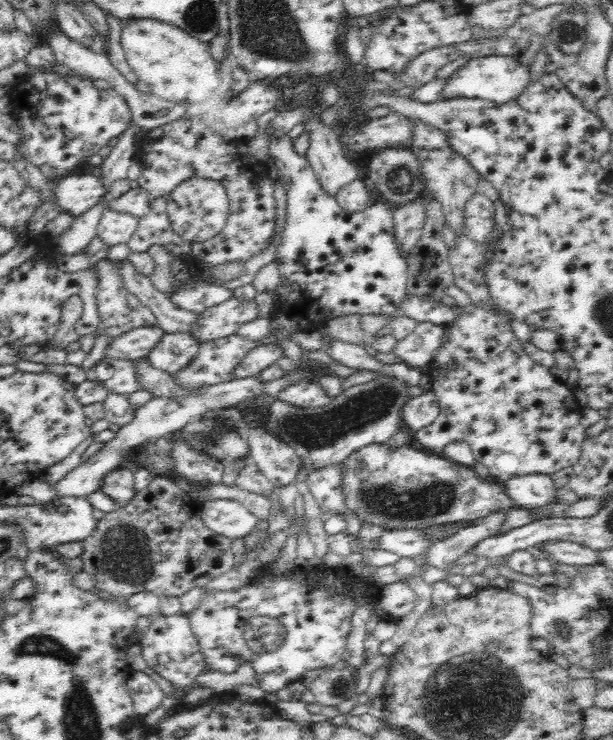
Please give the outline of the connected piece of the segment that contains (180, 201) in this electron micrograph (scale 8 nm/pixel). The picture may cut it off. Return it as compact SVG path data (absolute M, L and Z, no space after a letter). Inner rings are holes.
M194 176L178 182L178 186L168 196L167 213L174 232L182 239L193 243L204 242L216 236L227 224L231 213L230 200L220 182Z

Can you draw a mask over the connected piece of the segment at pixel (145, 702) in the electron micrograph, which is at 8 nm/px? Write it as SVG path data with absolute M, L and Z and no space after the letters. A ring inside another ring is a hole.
M134 671L128 677L126 688L130 691L135 712L142 718L161 706L165 696L158 683L150 677L149 671Z

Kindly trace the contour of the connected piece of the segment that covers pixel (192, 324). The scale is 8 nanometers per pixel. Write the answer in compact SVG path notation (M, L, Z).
M123 261L119 271L124 286L154 313L159 327L166 333L188 333L197 327L199 313L177 307L168 295L152 284L149 276L138 272L130 261Z

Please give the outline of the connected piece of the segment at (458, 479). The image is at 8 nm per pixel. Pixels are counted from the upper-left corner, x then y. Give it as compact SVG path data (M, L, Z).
M386 444L364 446L363 448L356 450L353 454L350 454L350 456L347 457L347 460L342 462L342 465L344 465L344 478L342 478L344 484L342 484L342 491L344 491L344 495L346 495L344 501L346 501L346 505L348 505L348 509L350 509L351 513L354 513L362 524L372 524L382 528L388 525L393 526L394 529L416 528L420 530L426 529L427 527L434 527L435 525L450 525L456 522L462 522L464 524L468 520L473 520L473 523L475 523L478 519L497 514L497 512L508 512L517 507L512 498L506 494L505 487L502 483L490 484L480 477L471 466L459 465L458 463L441 457L440 454L425 454L424 452L419 452L411 447L390 449Z

